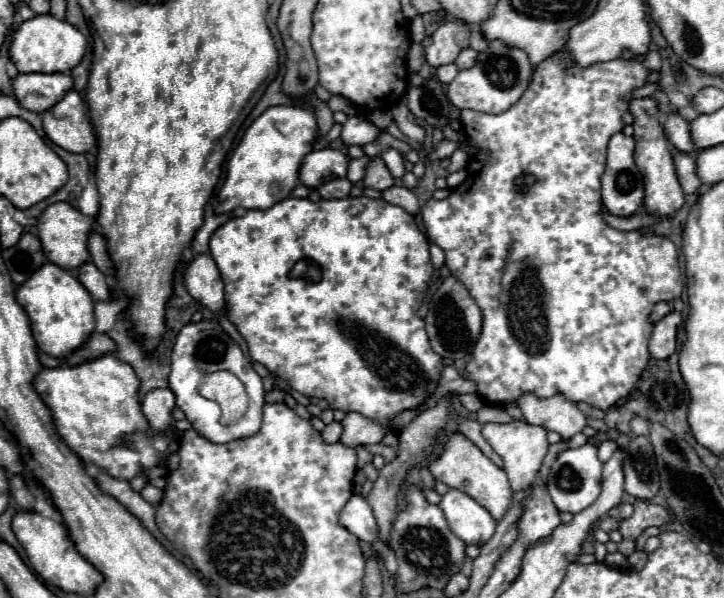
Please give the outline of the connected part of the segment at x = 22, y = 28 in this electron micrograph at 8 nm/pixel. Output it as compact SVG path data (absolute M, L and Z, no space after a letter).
M50 14L34 16L26 22L22 22L10 42L10 58L16 64L18 72L70 72L74 66L80 64L82 56L86 52L86 38L82 32L78 32L72 24L66 20L58 20Z

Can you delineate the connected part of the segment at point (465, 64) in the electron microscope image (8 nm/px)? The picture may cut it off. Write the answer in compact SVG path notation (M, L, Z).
M466 48L460 52L460 56L456 58L456 66L460 70L466 70L466 68L472 68L476 64L476 58L478 58L478 52L472 50L472 48Z

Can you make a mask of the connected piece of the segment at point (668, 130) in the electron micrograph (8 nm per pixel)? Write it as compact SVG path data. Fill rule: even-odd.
M672 112L672 114L664 116L664 134L676 150L682 150L682 152L696 150L692 144L692 138L690 138L690 126L680 114Z

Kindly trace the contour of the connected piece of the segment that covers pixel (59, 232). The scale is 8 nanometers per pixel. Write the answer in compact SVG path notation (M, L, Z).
M56 202L56 204L48 206L40 214L40 218L36 220L36 232L38 232L38 238L42 242L44 256L52 264L56 264L56 266L60 266L64 270L74 270L80 264L90 260L90 254L88 254L88 248L86 248L86 240L88 240L88 234L92 230L94 230L94 218L84 216L80 210L72 208L66 202Z

